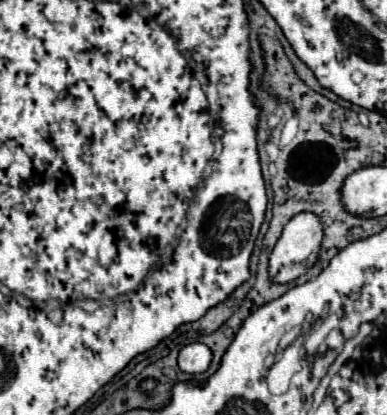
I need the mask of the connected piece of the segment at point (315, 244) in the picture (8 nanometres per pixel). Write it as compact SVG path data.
M310 212L296 214L284 226L282 236L280 236L280 240L276 242L276 246L270 254L270 264L268 264L270 280L276 282L276 284L286 284L286 282L292 282L292 280L300 278L302 274L306 274L318 258L320 244L322 244L322 224L320 224L320 220Z

